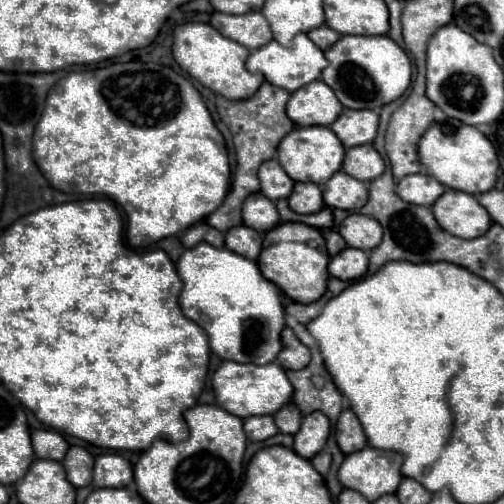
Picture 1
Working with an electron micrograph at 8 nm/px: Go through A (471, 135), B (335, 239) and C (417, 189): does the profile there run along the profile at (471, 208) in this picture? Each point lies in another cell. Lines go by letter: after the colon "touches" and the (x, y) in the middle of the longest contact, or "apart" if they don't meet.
A: touches (461, 190)
B: apart
C: touches (438, 197)

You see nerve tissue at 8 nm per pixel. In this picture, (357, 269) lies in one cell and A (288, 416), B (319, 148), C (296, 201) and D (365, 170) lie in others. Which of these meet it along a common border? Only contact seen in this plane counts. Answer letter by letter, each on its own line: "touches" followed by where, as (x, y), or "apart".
A: apart
B: apart
C: apart
D: apart

